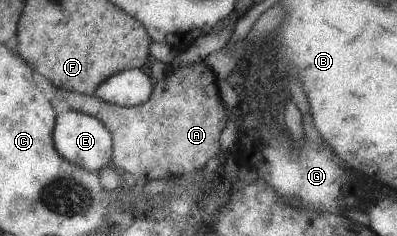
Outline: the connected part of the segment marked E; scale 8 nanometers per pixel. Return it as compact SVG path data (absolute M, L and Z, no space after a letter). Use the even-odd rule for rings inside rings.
M69 109L55 114L52 141L54 149L61 158L86 171L98 172L98 169L106 166L111 161L111 135L95 117L85 113Z

